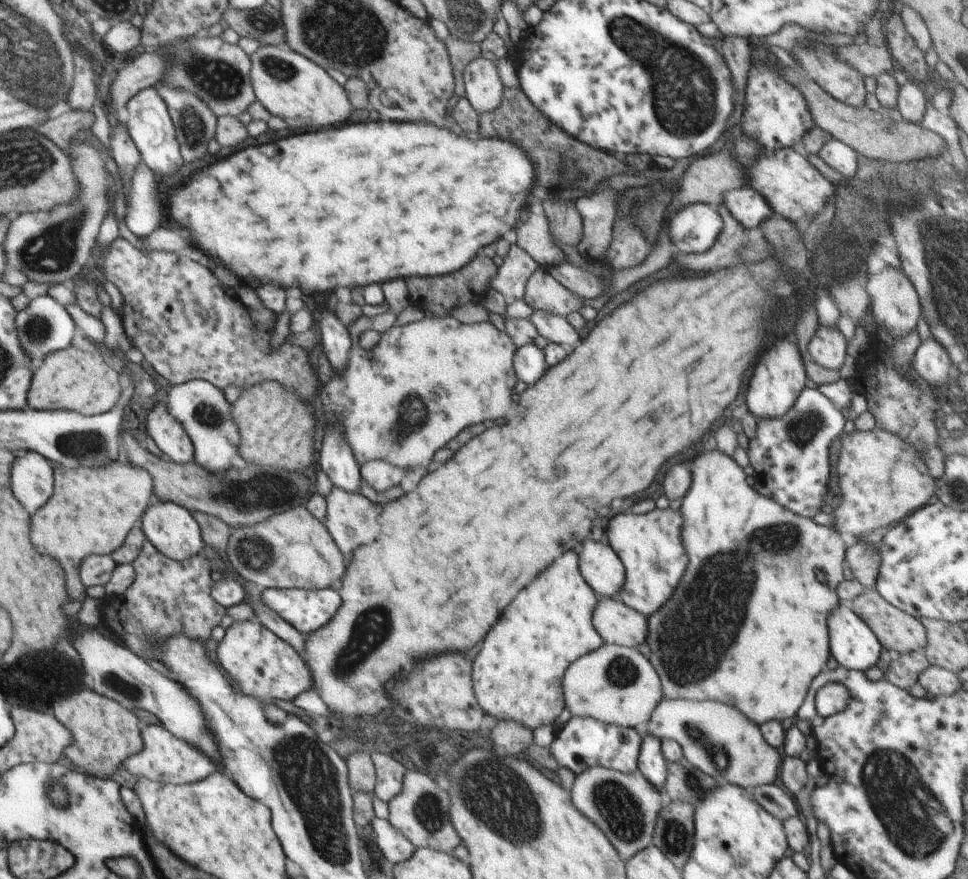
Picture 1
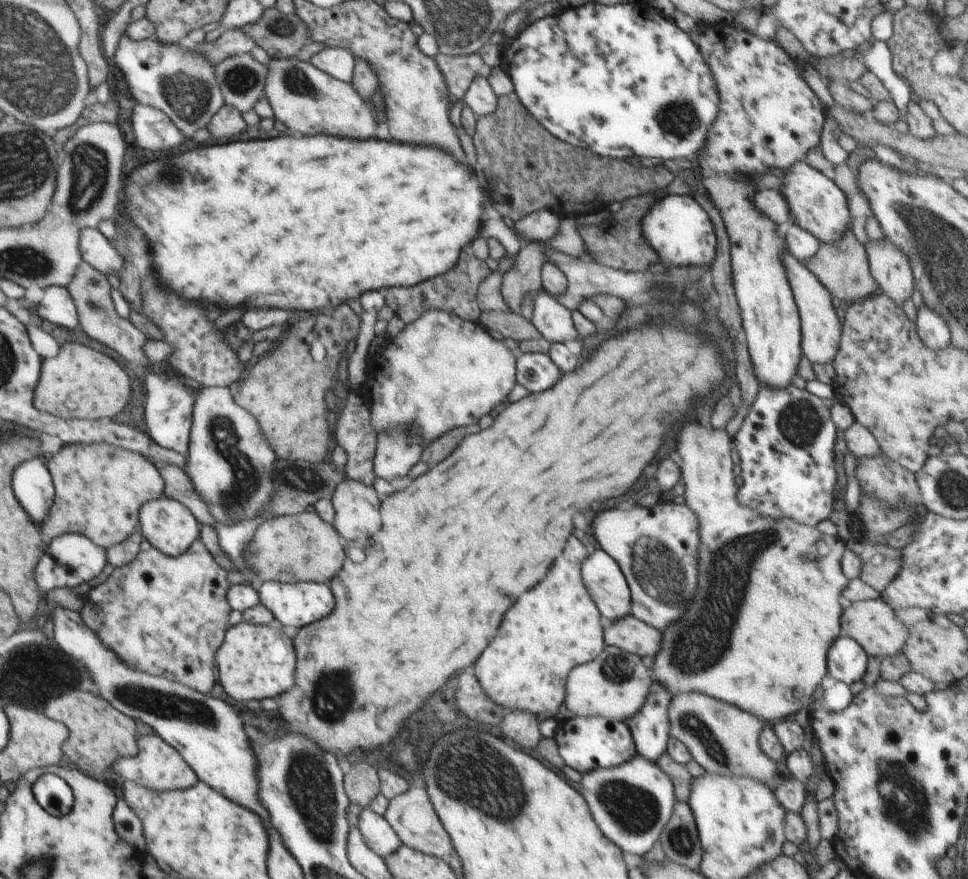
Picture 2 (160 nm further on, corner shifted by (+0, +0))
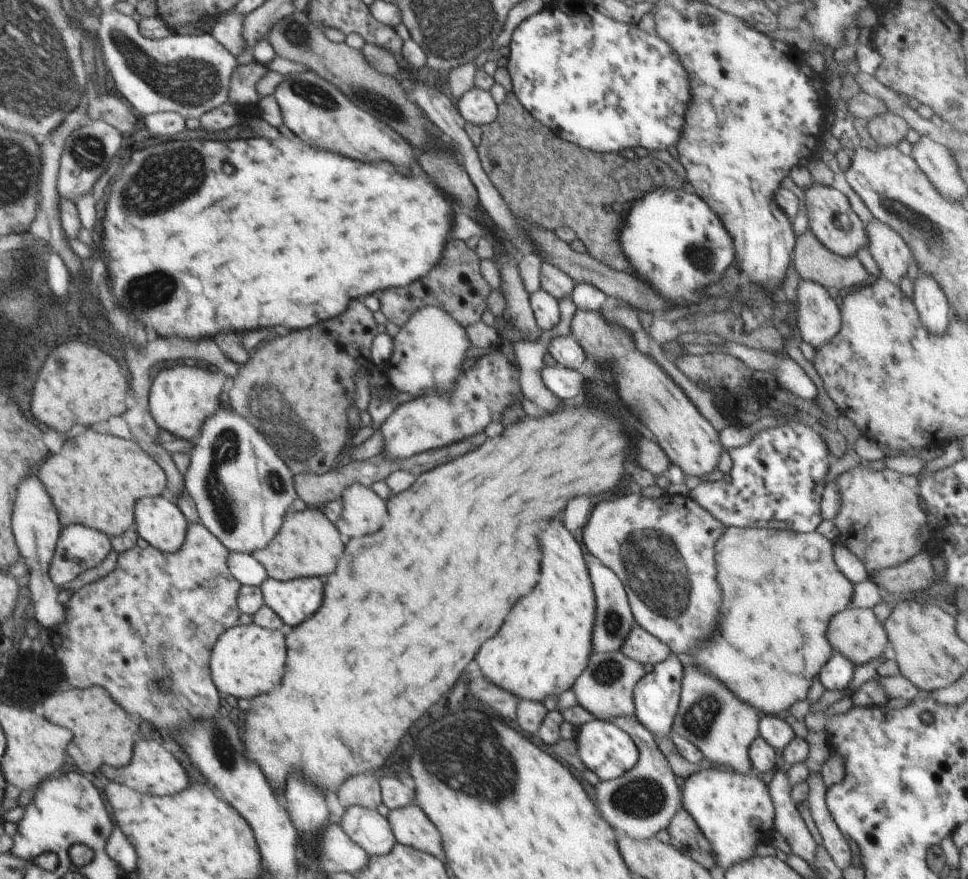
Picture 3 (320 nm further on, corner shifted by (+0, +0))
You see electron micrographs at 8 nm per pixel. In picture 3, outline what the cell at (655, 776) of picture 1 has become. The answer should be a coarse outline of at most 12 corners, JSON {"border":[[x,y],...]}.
{"border":[[682,657],[654,665],[633,691],[636,720],[655,738],[673,732]]}

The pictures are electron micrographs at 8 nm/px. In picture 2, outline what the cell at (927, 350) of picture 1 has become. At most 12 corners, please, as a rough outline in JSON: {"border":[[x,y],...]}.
{"border":[[925,303],[918,310],[915,328],[930,350],[952,345],[949,326]]}

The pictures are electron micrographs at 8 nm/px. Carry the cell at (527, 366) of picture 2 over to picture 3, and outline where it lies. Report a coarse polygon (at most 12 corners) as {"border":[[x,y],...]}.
{"border":[[542,366],[544,386],[574,400],[586,386],[577,370]]}

